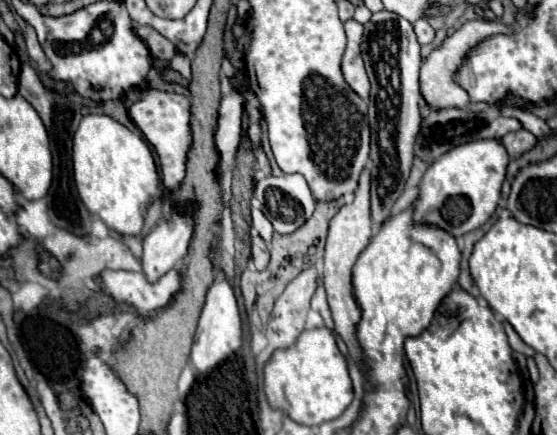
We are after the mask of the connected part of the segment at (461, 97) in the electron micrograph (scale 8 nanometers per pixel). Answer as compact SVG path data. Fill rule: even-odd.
M476 19L476 21L464 23L454 35L444 39L440 49L434 49L430 53L430 57L422 63L422 69L420 69L420 93L422 93L424 101L430 107L464 107L466 111L490 111L490 109L494 109L496 105L470 101L468 93L456 83L456 71L460 69L460 63L464 63L464 55L468 55L468 51L472 51L472 47L476 47L476 43L482 43L484 39L488 39L488 35L511 34L513 32L513 28L509 28L504 23L498 23L498 21Z

